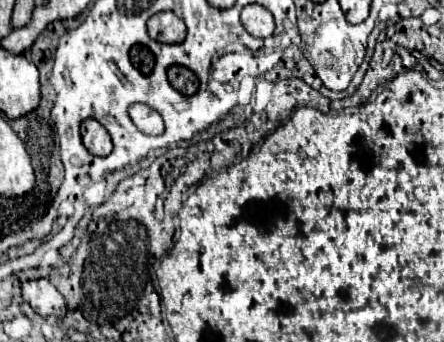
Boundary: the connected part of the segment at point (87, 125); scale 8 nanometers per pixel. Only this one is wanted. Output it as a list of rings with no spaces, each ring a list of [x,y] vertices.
[[[86,119],[80,125],[80,133],[82,133],[82,143],[84,147],[98,157],[106,157],[112,151],[112,139],[108,135],[108,131],[96,121],[96,119]]]

